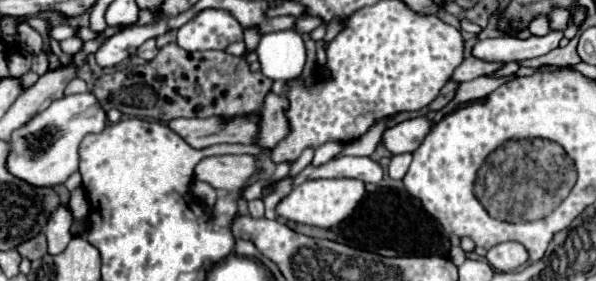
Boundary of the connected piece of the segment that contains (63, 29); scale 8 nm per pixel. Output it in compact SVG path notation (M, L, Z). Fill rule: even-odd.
M67 23L65 24L59 24L56 26L53 26L49 30L49 37L54 38L55 40L61 42L62 40L65 40L67 38L70 38L75 35L77 27L73 27Z

